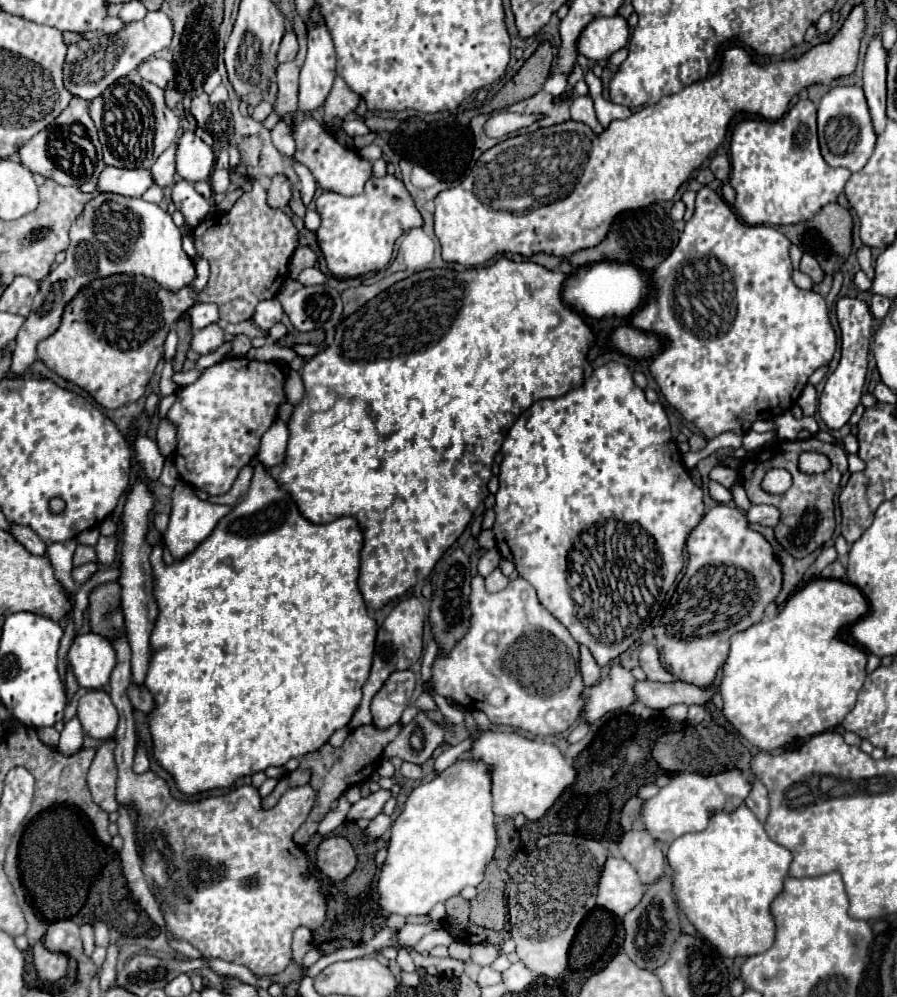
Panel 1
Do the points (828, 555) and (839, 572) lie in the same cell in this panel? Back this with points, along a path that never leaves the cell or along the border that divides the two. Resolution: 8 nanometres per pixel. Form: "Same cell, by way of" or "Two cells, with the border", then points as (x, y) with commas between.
Two cells, with the border (818, 574), (820, 574), (829, 564), (832, 564), (833, 562), (835, 562), (835, 560), (838, 560), (839, 558)

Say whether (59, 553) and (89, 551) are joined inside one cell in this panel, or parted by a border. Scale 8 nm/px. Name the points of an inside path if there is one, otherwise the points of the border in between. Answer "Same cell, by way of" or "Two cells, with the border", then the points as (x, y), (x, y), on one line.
Two cells, with the border (74, 567), (73, 556), (75, 555), (78, 545)

